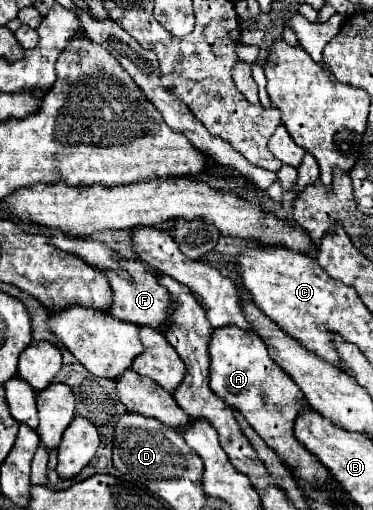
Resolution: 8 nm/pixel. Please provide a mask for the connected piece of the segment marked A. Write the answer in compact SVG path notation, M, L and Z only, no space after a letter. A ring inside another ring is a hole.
M238 326L216 328L208 342L208 352L212 392L246 418L256 434L284 460L298 480L314 482L314 486L334 486L336 480L330 472L318 464L318 458L314 458L308 450L302 450L294 438L294 414L298 414L298 406L302 406L304 398L302 392L292 386L292 380L284 376L286 372L282 372L282 368L268 356L262 338L258 338L256 332L242 330Z

